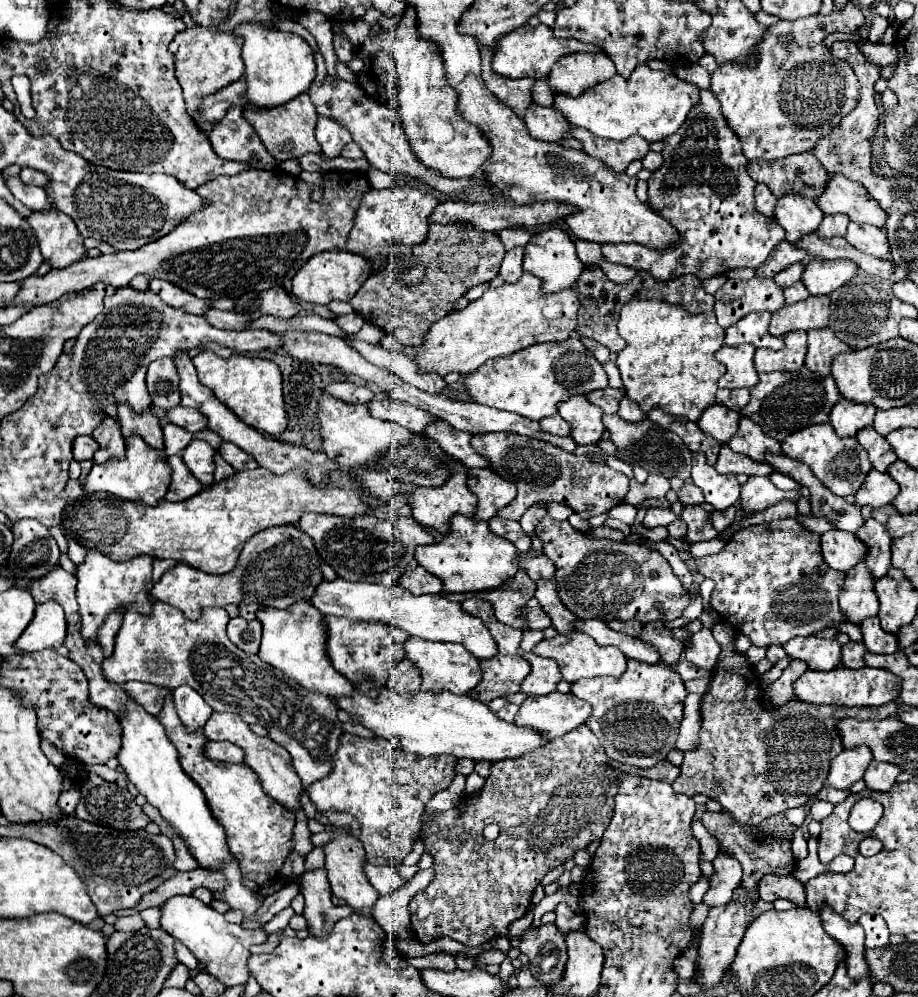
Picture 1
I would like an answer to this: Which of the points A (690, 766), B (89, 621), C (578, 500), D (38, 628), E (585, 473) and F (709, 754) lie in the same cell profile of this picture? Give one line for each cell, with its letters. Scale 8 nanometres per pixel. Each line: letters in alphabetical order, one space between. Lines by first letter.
A F
B
C E
D

